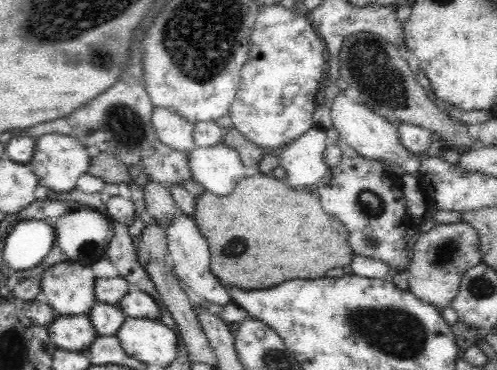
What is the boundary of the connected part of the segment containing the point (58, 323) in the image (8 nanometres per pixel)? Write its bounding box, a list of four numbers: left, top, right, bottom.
[46,314,97,352]

